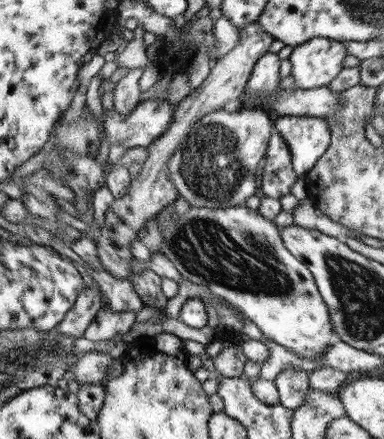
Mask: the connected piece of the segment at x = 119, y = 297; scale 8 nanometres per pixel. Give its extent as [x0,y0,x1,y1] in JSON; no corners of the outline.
[92,269,144,313]

